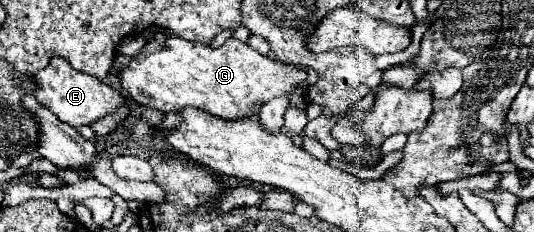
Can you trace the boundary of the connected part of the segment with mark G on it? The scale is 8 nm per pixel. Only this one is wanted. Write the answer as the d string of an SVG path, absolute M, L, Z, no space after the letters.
M164 32L154 34L120 72L120 86L142 106L160 112L180 112L194 106L224 120L248 118L256 104L284 94L290 96L296 84L304 80L306 72L302 68L270 60L236 38L228 38L220 48L210 48L174 34L164 36Z

